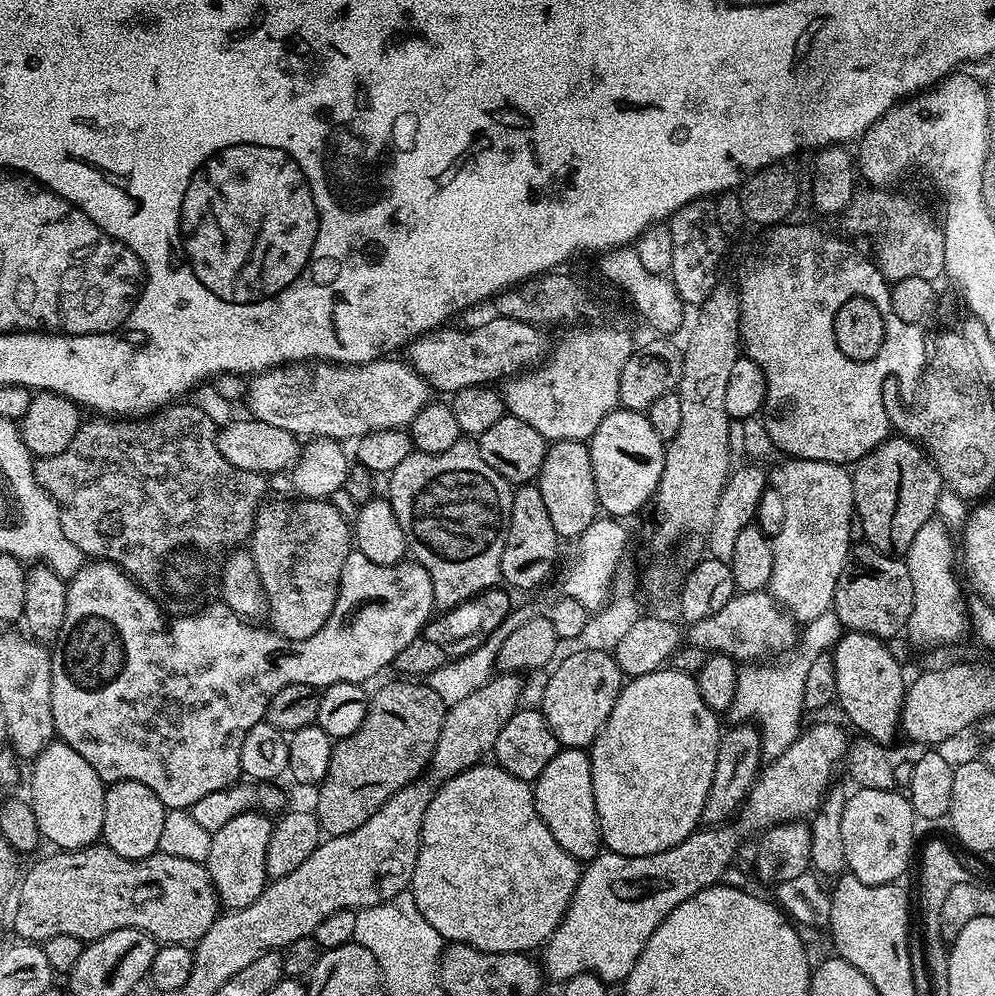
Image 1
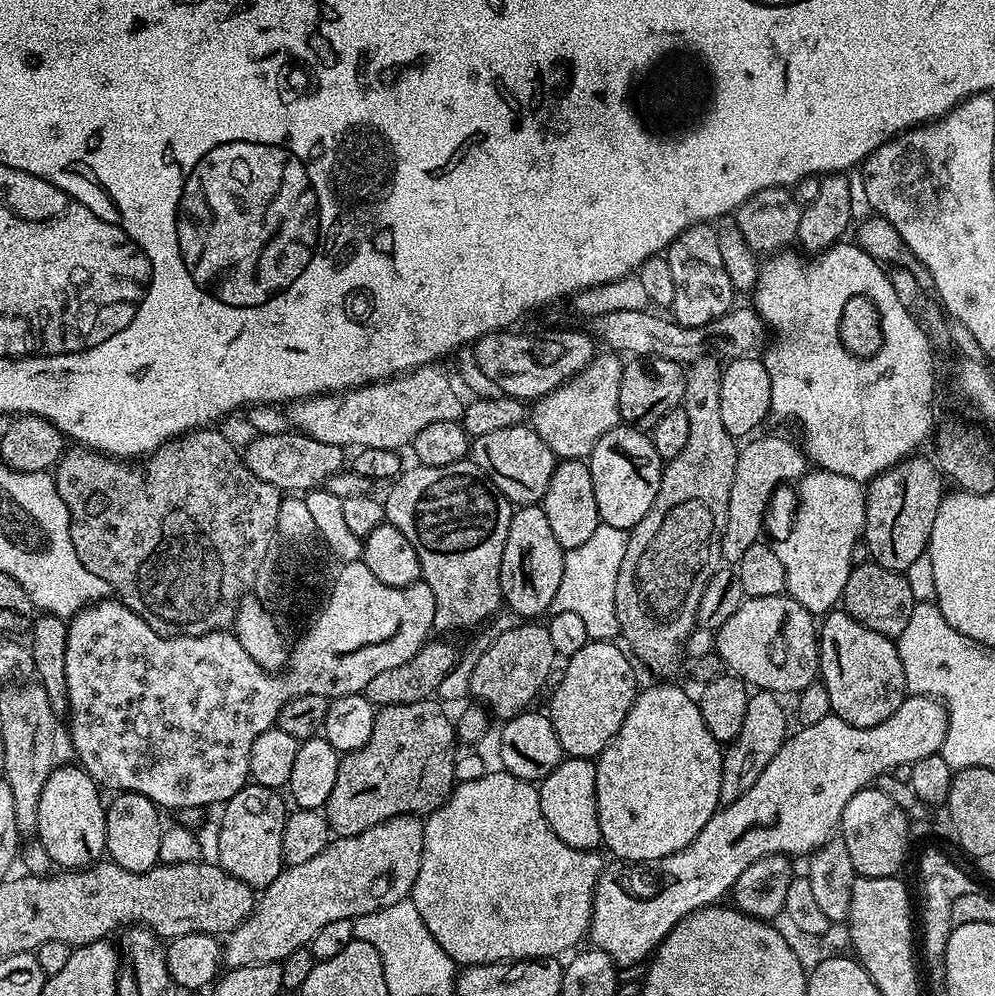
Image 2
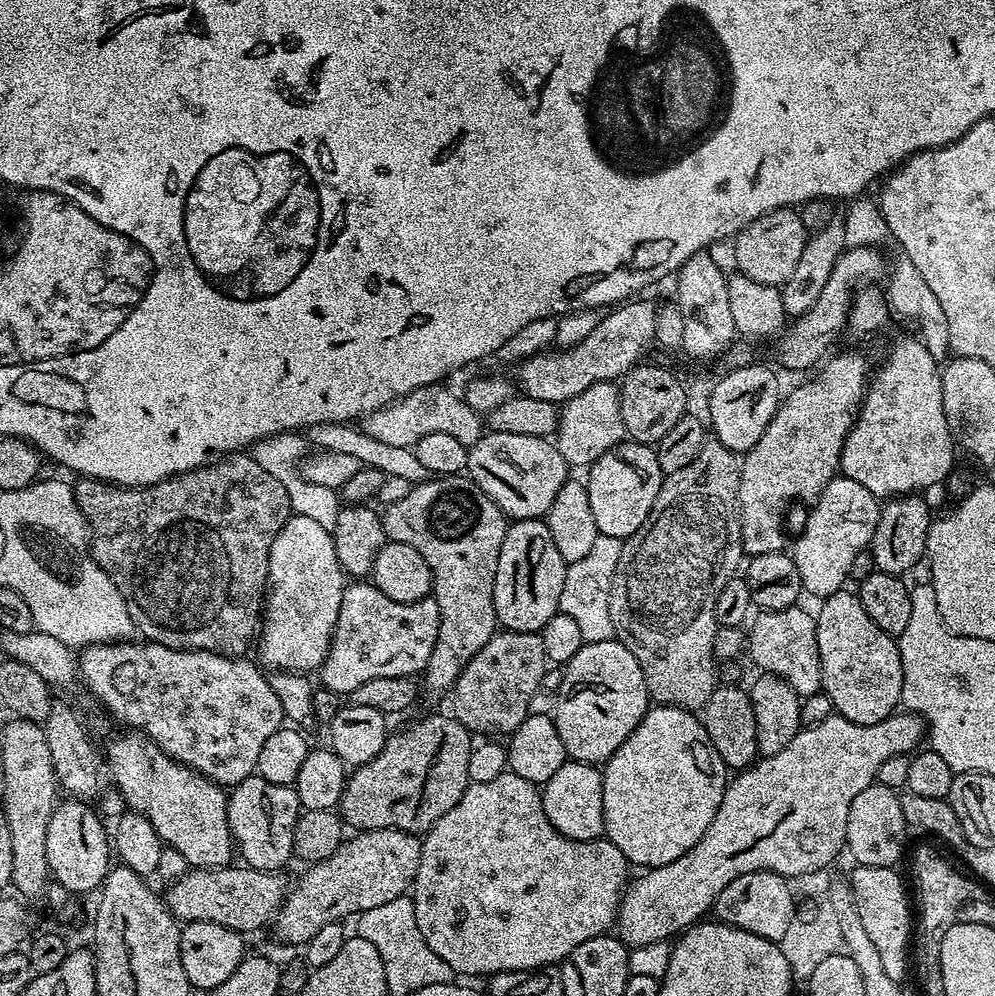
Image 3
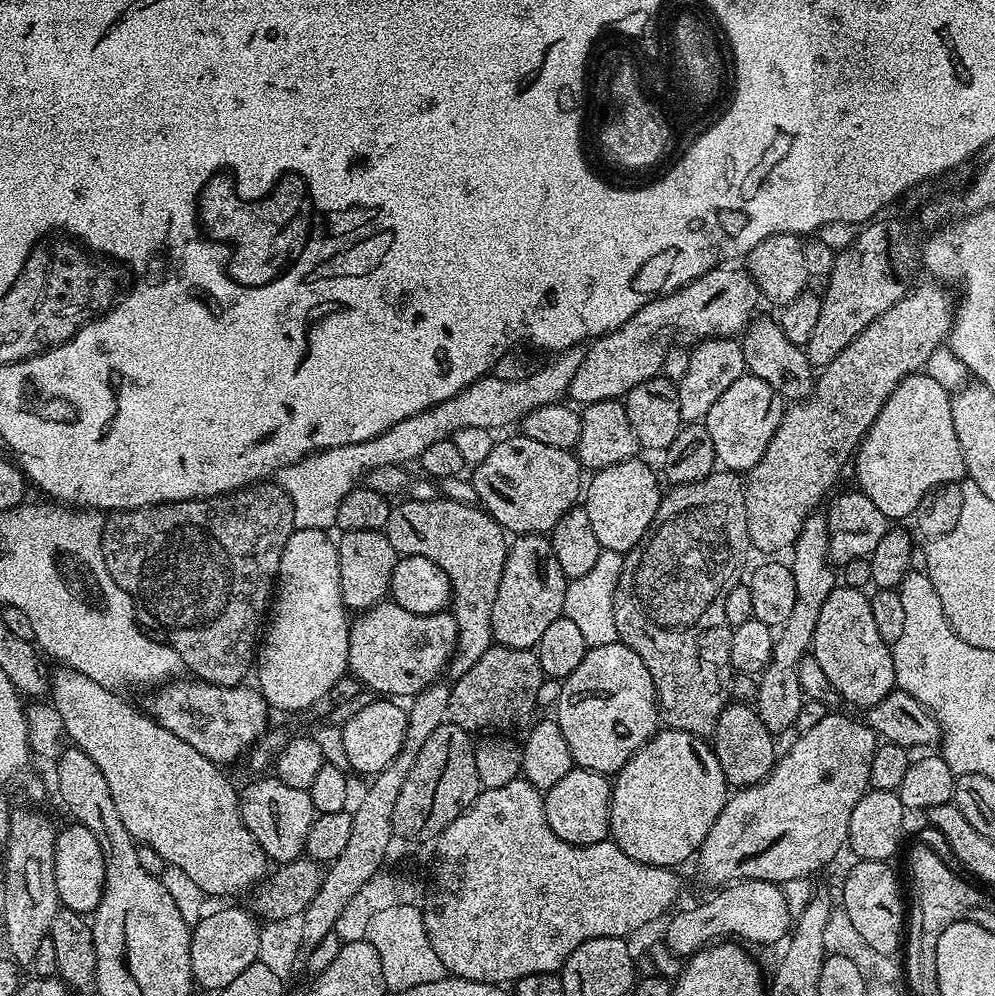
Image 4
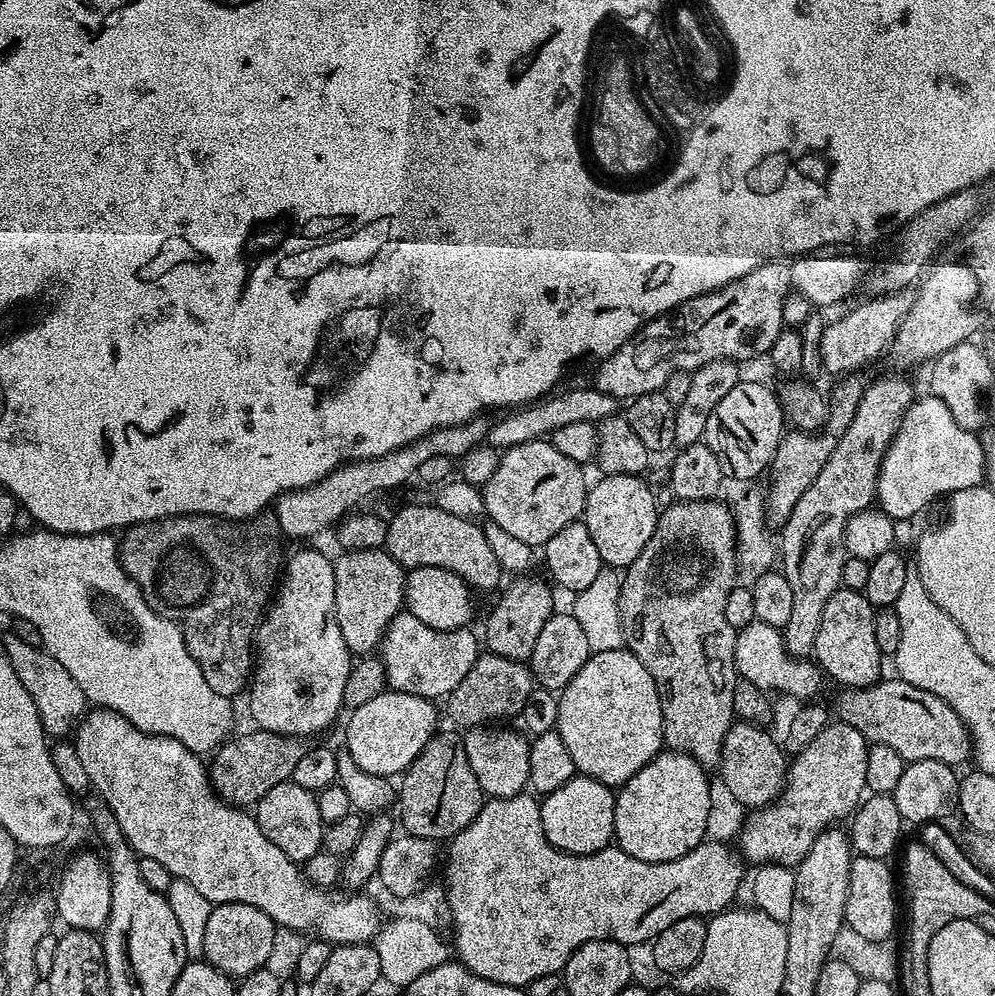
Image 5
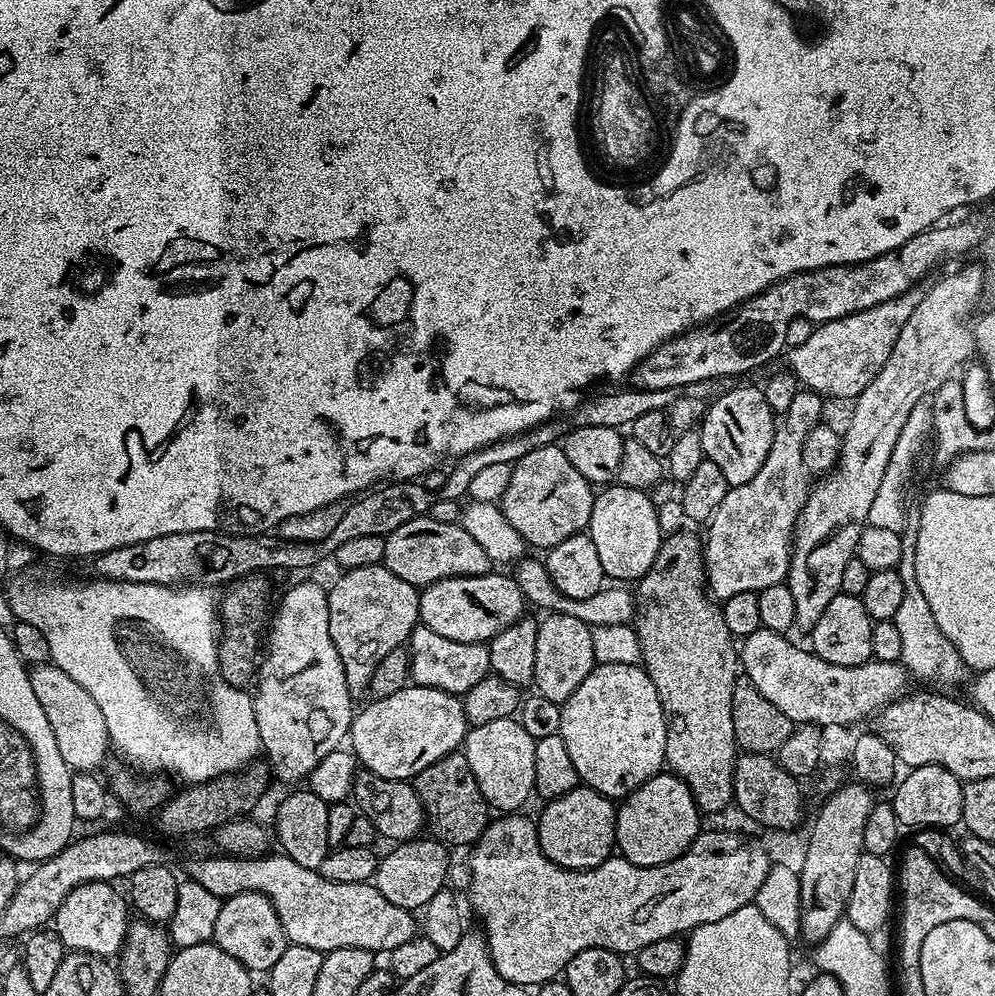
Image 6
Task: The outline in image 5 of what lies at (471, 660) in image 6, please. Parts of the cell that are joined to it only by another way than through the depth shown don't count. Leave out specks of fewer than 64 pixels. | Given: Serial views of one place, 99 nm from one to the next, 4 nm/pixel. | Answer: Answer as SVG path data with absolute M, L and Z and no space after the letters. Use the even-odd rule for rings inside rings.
M401 610L390 622L378 649L378 657L385 668L387 687L394 692L414 694L433 702L439 701L439 696L447 698L462 678L470 673L481 655L481 641L472 631L471 627L434 630L434 626L426 626L426 622L414 618L414 614Z

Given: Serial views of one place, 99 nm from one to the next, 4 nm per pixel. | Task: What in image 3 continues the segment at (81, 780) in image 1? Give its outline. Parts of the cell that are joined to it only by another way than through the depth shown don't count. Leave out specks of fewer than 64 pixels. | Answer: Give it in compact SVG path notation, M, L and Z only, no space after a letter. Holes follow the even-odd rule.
M64 798L56 805L50 818L50 826L46 829L46 862L51 879L62 884L67 892L79 894L79 892L95 893L103 885L108 877L110 863L108 864L108 852L110 856L110 832L104 829L100 816L91 808L91 803L80 798Z

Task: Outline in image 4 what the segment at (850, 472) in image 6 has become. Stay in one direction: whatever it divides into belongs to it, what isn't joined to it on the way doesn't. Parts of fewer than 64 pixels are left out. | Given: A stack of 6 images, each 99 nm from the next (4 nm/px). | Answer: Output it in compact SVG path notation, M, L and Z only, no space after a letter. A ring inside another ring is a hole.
M813 514L806 518L796 543L790 549L790 567L794 574L794 607L790 618L781 624L778 635L772 642L772 657L756 682L754 707L762 722L774 734L791 729L798 718L804 691L798 678L800 662L809 655L818 617L822 615L822 605L830 598L832 589L837 587L838 576L832 573L833 565L828 555L828 522L823 515Z

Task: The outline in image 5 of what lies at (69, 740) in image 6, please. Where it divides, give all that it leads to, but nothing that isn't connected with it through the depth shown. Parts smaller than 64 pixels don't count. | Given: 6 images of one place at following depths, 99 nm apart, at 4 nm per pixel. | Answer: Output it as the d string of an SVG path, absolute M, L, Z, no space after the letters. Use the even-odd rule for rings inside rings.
M9 634L2 640L2 646L10 658L10 666L14 666L14 674L18 674L18 682L26 686L26 694L30 694L38 710L45 733L52 738L67 737L80 723L86 711L86 697L80 684L70 678L70 670L66 670L66 666L58 662L58 658L45 652L43 647L26 642L21 636Z

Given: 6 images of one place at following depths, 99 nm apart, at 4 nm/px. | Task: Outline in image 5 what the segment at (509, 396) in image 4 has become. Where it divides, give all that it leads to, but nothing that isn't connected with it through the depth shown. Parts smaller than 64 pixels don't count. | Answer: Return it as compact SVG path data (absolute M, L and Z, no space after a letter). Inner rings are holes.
M477 418L468 420L465 424L455 424L449 428L436 428L422 440L415 440L397 452L382 454L377 460L354 460L341 464L326 478L308 488L299 488L293 492L286 492L280 497L278 504L282 524L288 528L297 528L300 532L316 532L319 528L335 525L353 510L359 509L367 496L375 492L384 492L387 488L400 488L409 479L415 477L418 466L426 462L426 458L435 456L450 456L463 458L473 448L483 445L488 439L490 429L487 419Z

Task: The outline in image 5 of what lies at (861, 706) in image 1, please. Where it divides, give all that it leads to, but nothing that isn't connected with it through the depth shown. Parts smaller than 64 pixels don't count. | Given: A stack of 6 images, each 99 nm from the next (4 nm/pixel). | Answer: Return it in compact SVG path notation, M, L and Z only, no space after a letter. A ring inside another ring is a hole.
M843 586L832 595L830 602L826 602L826 610L822 610L822 626L818 626L814 660L829 681L837 680L837 685L845 688L869 688L881 679L882 657L874 638L876 613L877 609L863 592Z

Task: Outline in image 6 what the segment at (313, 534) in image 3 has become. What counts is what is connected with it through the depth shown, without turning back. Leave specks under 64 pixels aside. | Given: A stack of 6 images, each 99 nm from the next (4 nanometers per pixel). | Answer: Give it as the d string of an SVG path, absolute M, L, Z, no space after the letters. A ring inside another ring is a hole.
M312 582L294 585L285 594L273 620L271 617L264 644L259 665L260 676L264 679L262 702L254 702L258 734L266 756L268 752L266 764L271 775L292 784L288 786L296 786L299 785L296 784L299 780L300 783L307 781L314 766L318 766L318 762L322 762L326 754L345 743L354 715L354 693L346 682L342 658L338 658L338 650L334 649L333 638L329 632L329 602L325 587Z

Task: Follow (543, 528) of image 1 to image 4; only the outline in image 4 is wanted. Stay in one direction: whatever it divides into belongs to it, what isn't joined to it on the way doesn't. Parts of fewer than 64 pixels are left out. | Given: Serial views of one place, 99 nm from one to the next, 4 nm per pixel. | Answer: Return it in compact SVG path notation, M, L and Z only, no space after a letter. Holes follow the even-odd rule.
M539 532L517 535L509 543L506 566L502 570L502 582L498 586L498 598L494 598L494 610L490 614L493 641L507 648L535 649L550 622L564 615L568 582L562 566L558 566L558 558L554 558L552 541L547 535Z

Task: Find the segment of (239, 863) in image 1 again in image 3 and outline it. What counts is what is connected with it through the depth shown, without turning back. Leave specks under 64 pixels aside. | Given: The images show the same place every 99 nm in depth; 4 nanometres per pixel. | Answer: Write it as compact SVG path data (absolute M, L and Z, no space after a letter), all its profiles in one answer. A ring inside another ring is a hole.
M258 774L247 776L243 782L235 785L228 792L228 825L232 835L232 843L243 863L250 868L257 868L263 872L280 872L287 860L293 859L292 847L294 846L294 826L301 814L300 799L295 787L287 784L266 782Z

